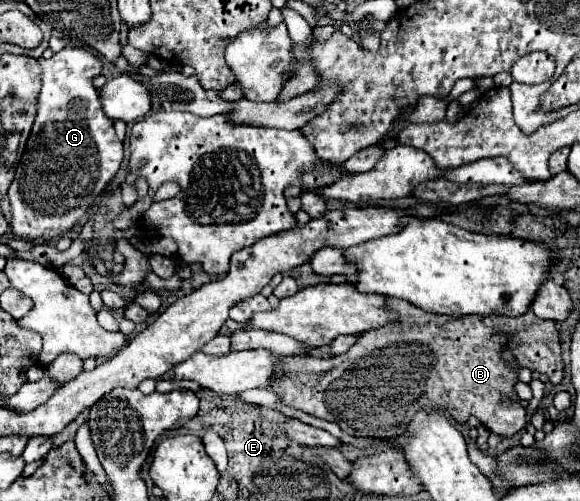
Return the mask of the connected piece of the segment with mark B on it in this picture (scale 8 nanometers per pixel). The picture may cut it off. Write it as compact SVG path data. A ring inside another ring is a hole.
M385 298L385 308L389 312L399 314L397 320L363 332L359 340L353 344L353 348L341 356L333 358L313 358L313 356L289 356L281 358L275 364L273 378L269 386L275 390L279 404L299 408L303 412L309 412L317 418L335 422L345 434L351 436L365 436L365 438L395 438L403 434L407 422L413 418L413 414L421 408L439 408L447 410L457 422L465 422L469 414L477 416L485 428L499 436L513 436L525 426L525 408L517 404L517 394L513 392L513 384L517 382L517 374L503 362L501 348L509 346L513 350L513 356L517 358L519 366L539 370L539 374L545 374L549 382L559 384L563 378L563 360L561 360L561 348L559 348L559 334L553 322L537 318L531 310L523 316L443 316L443 314L431 314L425 312L405 300L399 298ZM501 334L515 334L515 340L509 340ZM503 396L511 396L511 404L501 404Z

